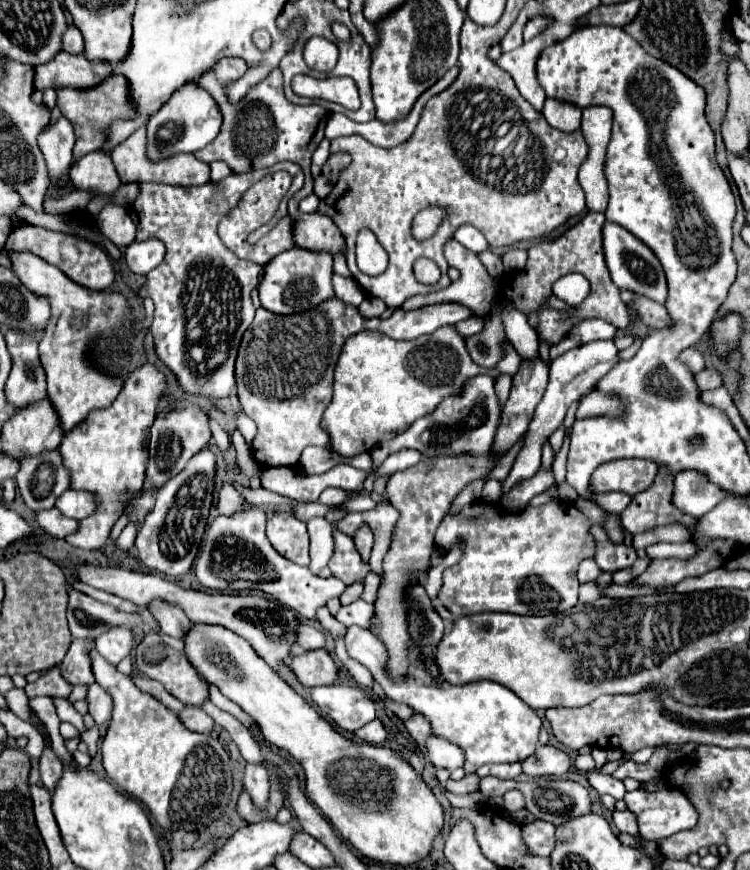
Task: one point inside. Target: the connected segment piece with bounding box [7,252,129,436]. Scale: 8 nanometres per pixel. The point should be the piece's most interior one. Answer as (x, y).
(74, 387)

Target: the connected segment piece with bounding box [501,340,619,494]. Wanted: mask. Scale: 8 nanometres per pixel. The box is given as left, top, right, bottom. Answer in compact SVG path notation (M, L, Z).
M597 340L597 342L589 342L583 346L577 346L565 354L561 354L561 358L551 362L549 368L549 384L545 390L543 400L537 404L533 420L523 436L523 444L521 450L513 462L513 468L509 472L509 476L501 482L501 490L503 494L507 494L515 484L519 484L521 480L533 478L541 466L541 448L543 444L549 440L549 436L563 424L563 418L567 414L567 408L577 402L583 394L587 394L591 388L595 388L595 384L613 368L619 364L619 350L615 348L615 344L611 340Z

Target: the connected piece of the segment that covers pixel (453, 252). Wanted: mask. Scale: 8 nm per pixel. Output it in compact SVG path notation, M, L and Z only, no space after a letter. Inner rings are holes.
M449 238L449 242L445 242L443 254L445 254L445 260L447 260L449 266L459 270L459 279L451 282L447 288L443 288L442 290L407 298L401 308L403 308L403 310L415 310L415 308L421 308L421 306L456 302L469 308L474 316L484 317L489 314L492 304L496 301L496 293L493 286L494 281L493 278L489 276L485 266L477 260L477 254L471 252L471 250L467 250L465 246L461 246L455 238Z

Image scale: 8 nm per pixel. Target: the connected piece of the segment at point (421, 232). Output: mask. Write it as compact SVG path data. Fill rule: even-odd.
M427 208L427 210L419 212L417 218L413 220L413 236L415 236L417 240L425 240L425 238L429 238L429 236L437 230L437 226L441 224L443 214L445 214L445 212L443 212L441 208ZM417 224L421 224L419 230L415 230Z

